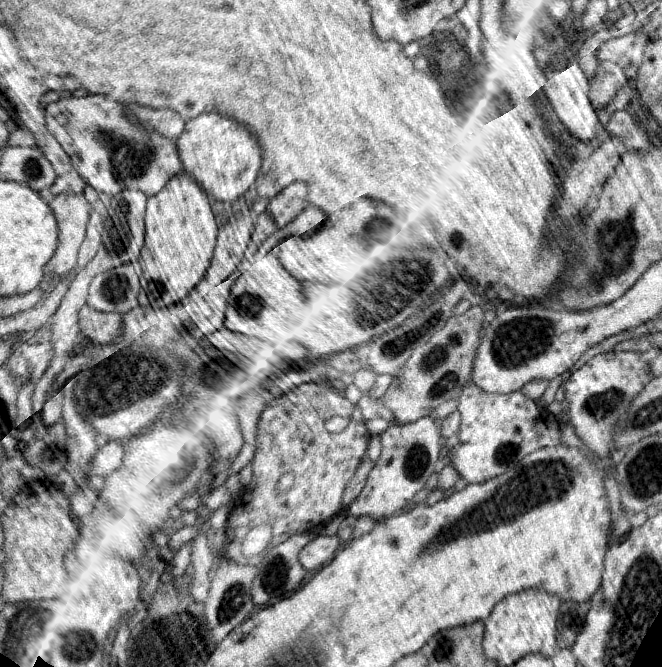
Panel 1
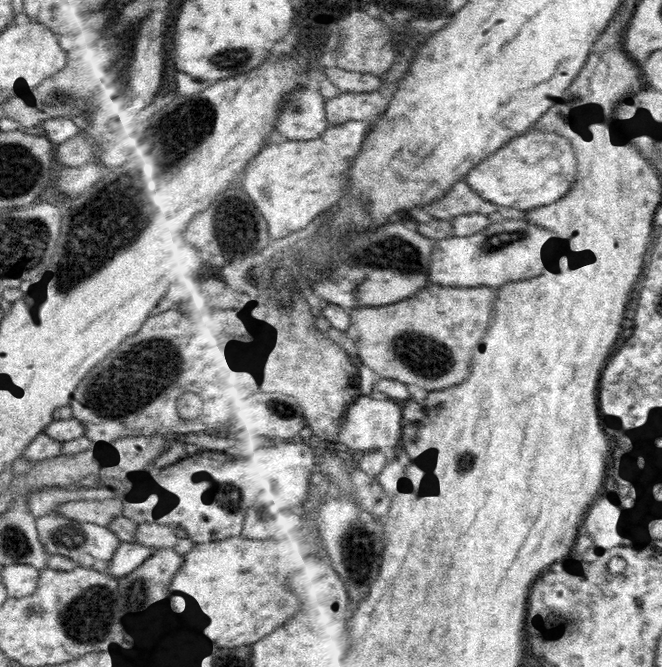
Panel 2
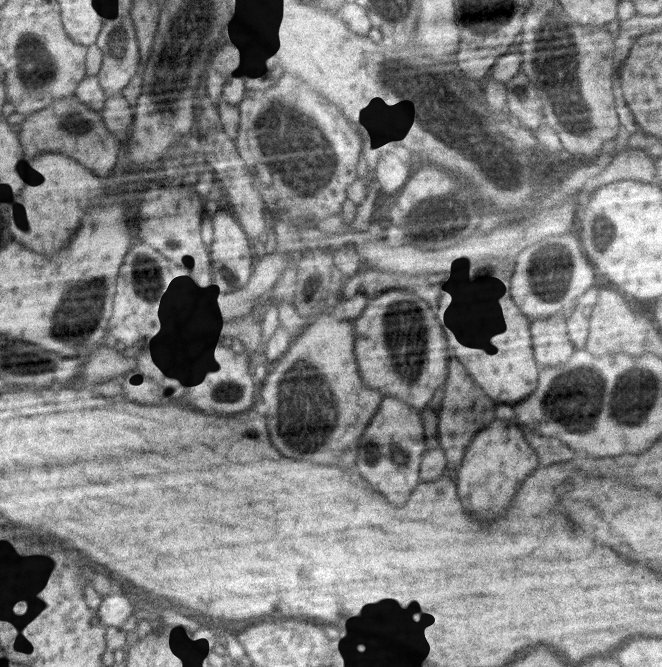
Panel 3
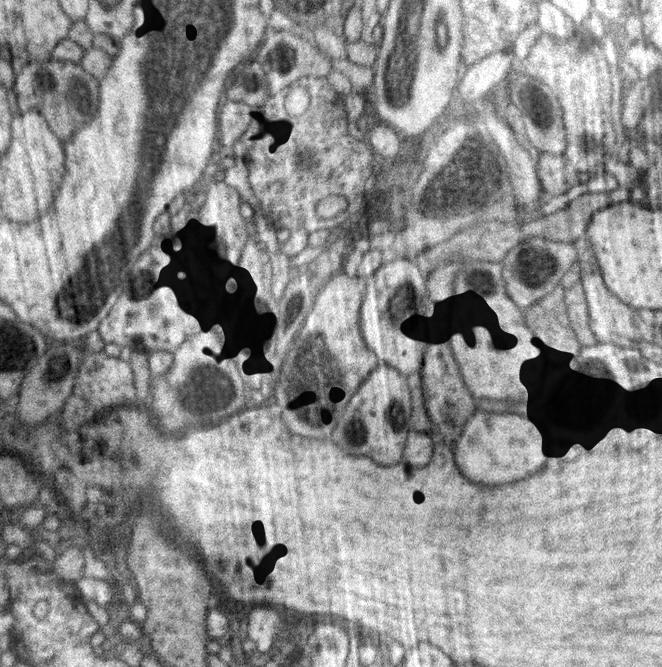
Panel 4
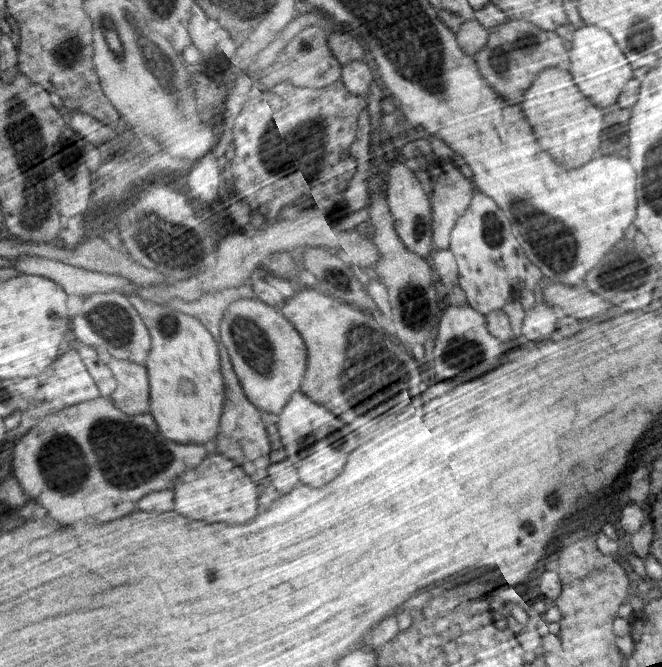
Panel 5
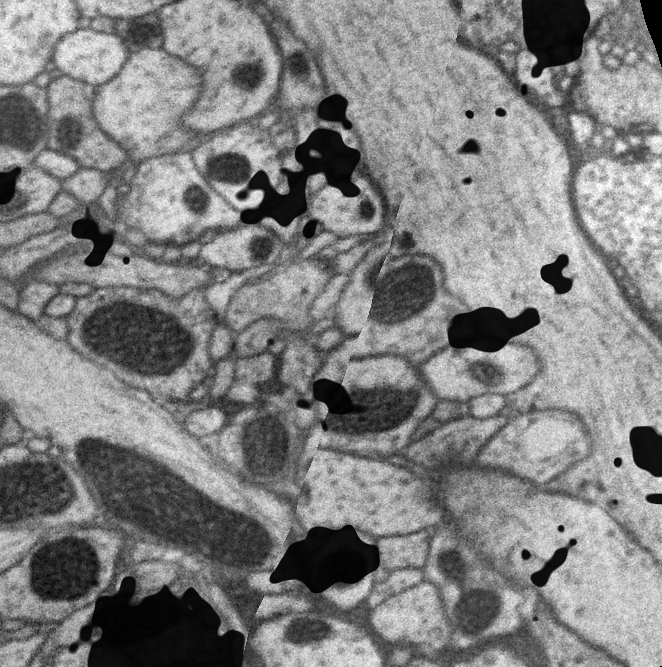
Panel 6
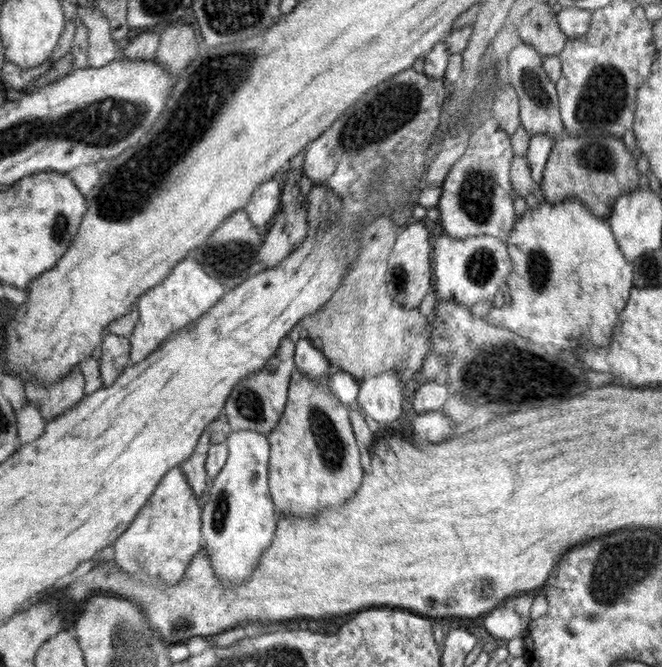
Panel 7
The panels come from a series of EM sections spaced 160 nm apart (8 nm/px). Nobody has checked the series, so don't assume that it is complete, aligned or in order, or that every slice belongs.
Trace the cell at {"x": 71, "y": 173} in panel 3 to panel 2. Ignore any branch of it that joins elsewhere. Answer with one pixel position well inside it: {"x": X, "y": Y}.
{"x": 235, "y": 591}

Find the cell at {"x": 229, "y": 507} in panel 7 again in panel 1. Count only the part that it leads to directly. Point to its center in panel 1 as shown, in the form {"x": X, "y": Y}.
{"x": 347, "y": 234}

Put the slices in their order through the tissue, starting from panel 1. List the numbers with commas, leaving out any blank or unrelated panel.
1, 4, 5, 3, 6, 2, 7

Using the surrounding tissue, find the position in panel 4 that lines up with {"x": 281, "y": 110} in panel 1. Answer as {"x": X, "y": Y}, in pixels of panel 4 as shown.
{"x": 476, "y": 504}

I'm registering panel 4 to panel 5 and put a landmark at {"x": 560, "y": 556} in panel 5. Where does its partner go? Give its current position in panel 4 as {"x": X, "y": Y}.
{"x": 197, "y": 606}

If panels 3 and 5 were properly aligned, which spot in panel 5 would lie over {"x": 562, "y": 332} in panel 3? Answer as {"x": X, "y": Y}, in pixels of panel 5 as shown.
{"x": 119, "y": 384}

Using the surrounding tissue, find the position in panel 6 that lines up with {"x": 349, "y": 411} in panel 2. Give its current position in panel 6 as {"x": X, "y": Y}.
{"x": 333, "y": 232}

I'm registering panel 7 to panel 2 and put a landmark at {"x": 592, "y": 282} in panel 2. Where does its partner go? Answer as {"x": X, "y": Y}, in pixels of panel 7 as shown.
{"x": 275, "y": 582}

